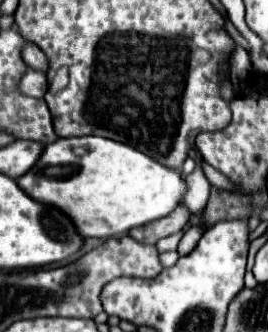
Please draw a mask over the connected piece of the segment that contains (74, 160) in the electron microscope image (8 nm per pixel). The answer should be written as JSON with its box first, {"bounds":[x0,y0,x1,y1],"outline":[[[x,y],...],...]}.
{"bounds":[17,136,187,238],"outline":[[[103,136],[55,140],[45,146],[45,152],[31,172],[17,182],[35,200],[55,204],[67,212],[85,238],[127,234],[131,228],[169,216],[183,204],[187,192],[181,170],[163,166],[143,152]]]}

